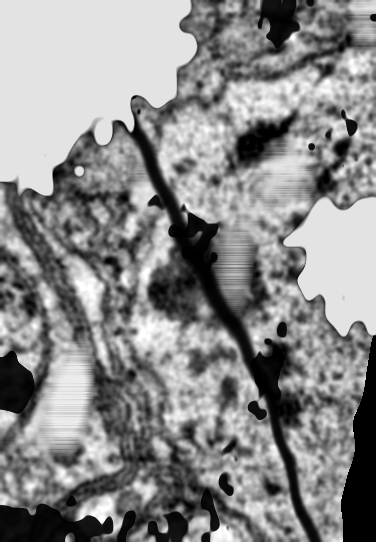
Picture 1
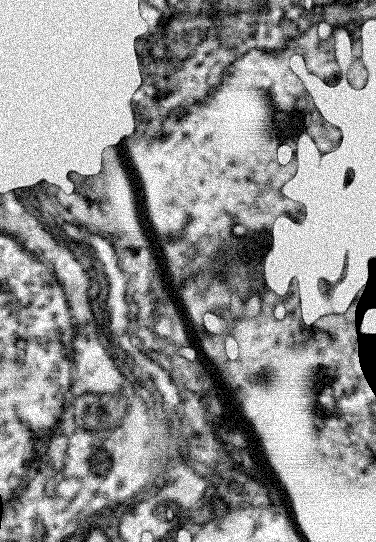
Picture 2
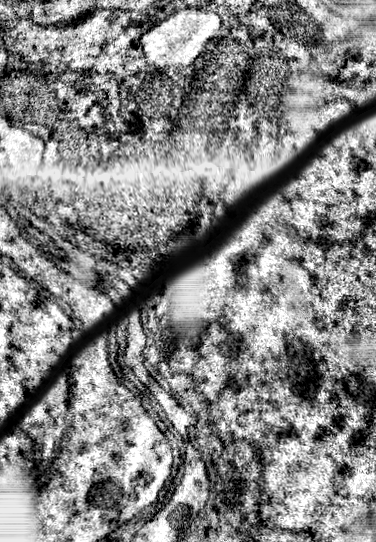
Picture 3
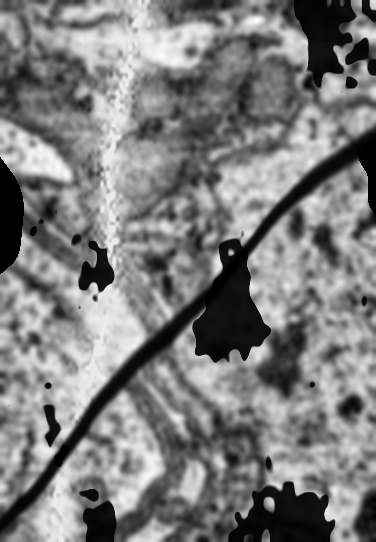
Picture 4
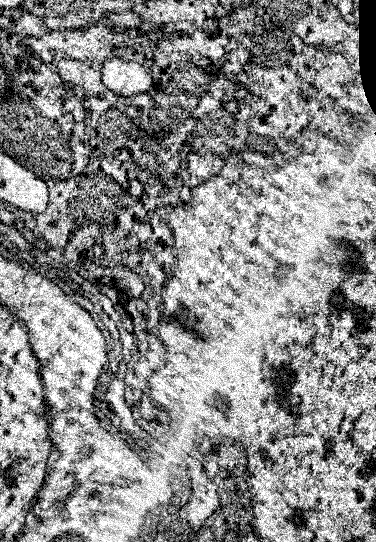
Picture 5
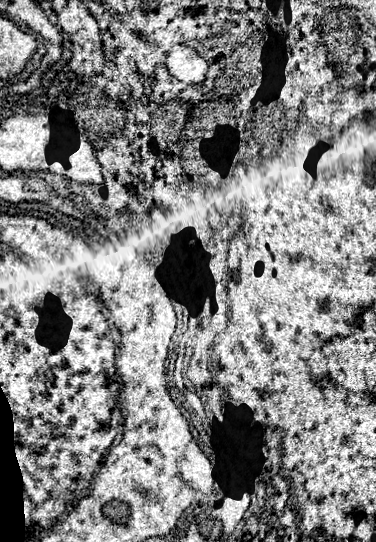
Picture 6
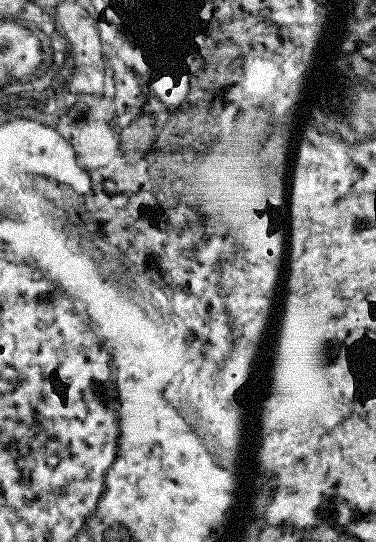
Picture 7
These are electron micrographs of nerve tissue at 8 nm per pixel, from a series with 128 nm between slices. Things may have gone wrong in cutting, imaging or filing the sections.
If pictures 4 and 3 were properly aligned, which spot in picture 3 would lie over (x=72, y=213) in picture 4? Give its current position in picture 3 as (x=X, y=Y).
(x=67, y=204)

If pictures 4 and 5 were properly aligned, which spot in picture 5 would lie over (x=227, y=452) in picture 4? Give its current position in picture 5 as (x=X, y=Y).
(x=221, y=481)

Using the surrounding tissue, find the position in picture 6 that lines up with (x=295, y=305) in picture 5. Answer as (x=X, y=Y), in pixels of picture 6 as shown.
(x=344, y=317)

